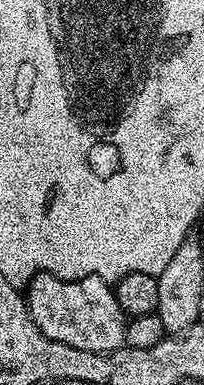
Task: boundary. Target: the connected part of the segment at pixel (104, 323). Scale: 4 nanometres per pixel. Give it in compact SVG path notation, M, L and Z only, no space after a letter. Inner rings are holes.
M38 274L25 288L27 307L41 332L49 336L49 340L57 340L61 344L69 344L69 348L85 348L85 352L101 352L112 354L119 346L124 345L123 337L128 319L123 313L121 304L117 304L117 296L112 283L101 280L101 276L85 276L70 282L59 278L56 274Z

